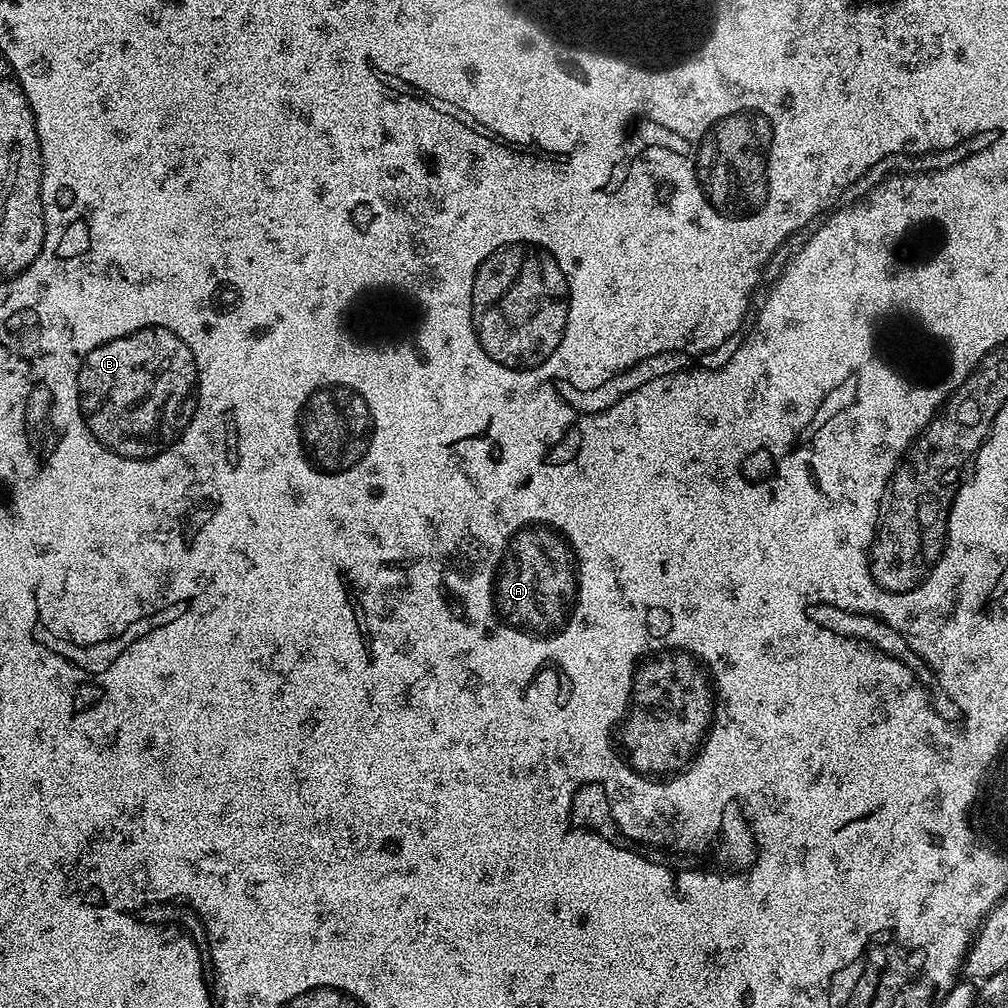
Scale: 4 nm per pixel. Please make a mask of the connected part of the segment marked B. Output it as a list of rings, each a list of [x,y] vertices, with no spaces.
[[[148,324],[142,330],[112,336],[112,340],[100,340],[76,364],[76,412],[80,412],[80,424],[84,424],[84,432],[92,436],[92,444],[100,452],[108,452],[116,460],[128,460],[128,464],[152,464],[152,460],[168,456],[188,436],[188,428],[196,424],[196,412],[200,412],[200,360],[196,360],[192,344],[168,324]]]

